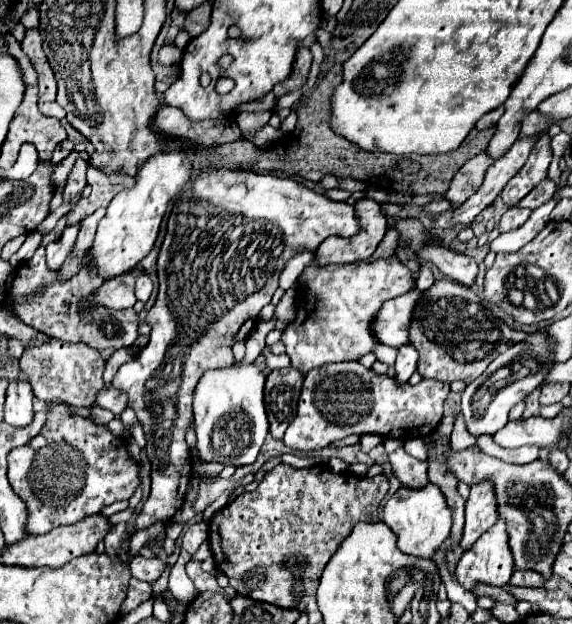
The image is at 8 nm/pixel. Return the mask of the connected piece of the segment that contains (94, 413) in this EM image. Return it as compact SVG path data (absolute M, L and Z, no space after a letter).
M91 407L91 415L89 415L89 419L91 421L95 421L97 425L107 425L111 419L113 419L115 415L111 413L111 411L105 411L105 409L101 409L101 407Z

